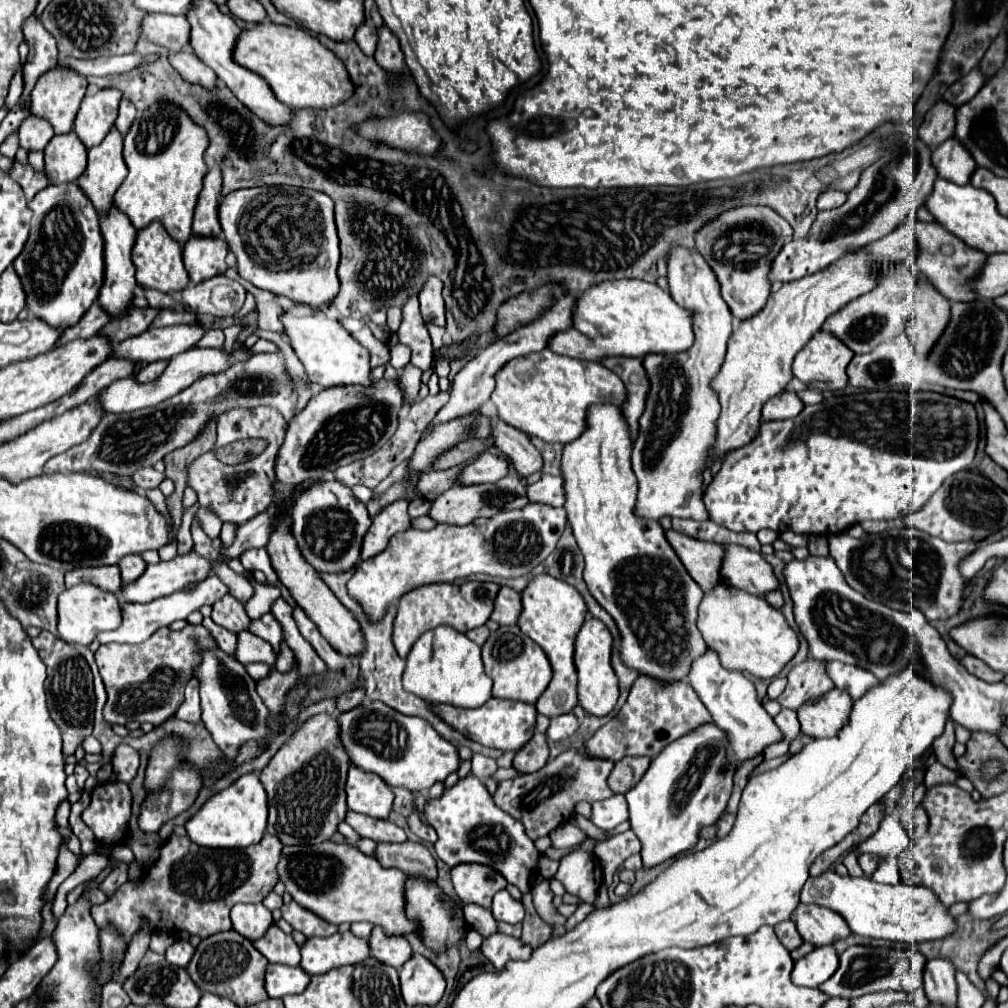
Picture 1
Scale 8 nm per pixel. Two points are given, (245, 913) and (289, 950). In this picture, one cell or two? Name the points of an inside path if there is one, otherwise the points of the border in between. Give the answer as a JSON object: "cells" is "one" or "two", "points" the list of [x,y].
{"cells":"two","points":[[253,943],[256,939],[262,938],[267,933],[267,930],[269,930],[269,928],[274,923]]}

